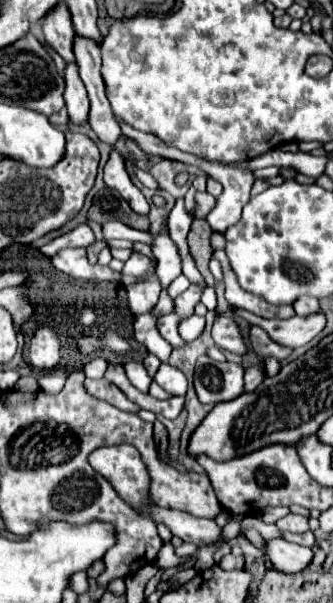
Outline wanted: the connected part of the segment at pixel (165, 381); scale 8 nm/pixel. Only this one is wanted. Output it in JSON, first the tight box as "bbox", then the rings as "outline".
{"bbox":[153,364,187,396],"outline":[[[161,364],[159,370],[155,372],[153,380],[163,388],[169,390],[173,396],[185,396],[187,392],[187,378],[181,370],[169,366],[169,364]]]}

